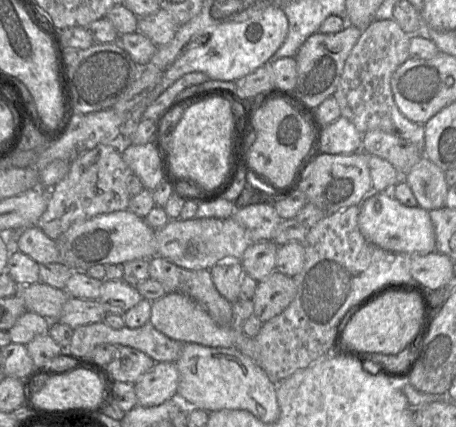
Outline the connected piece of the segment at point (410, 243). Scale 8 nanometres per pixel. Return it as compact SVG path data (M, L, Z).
M370 192L360 204L358 226L365 239L386 251L407 255L425 255L437 252L435 232L429 211L407 207L400 203L390 192Z

